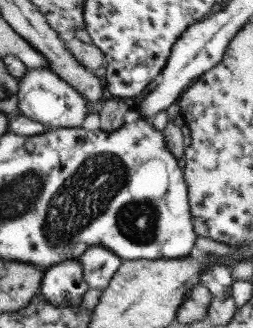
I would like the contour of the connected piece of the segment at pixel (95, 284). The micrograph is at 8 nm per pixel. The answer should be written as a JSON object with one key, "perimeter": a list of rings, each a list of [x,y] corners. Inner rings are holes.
{"perimeter":[[[91,246],[80,257],[84,280],[89,288],[103,291],[119,269],[122,259],[103,246]]]}

